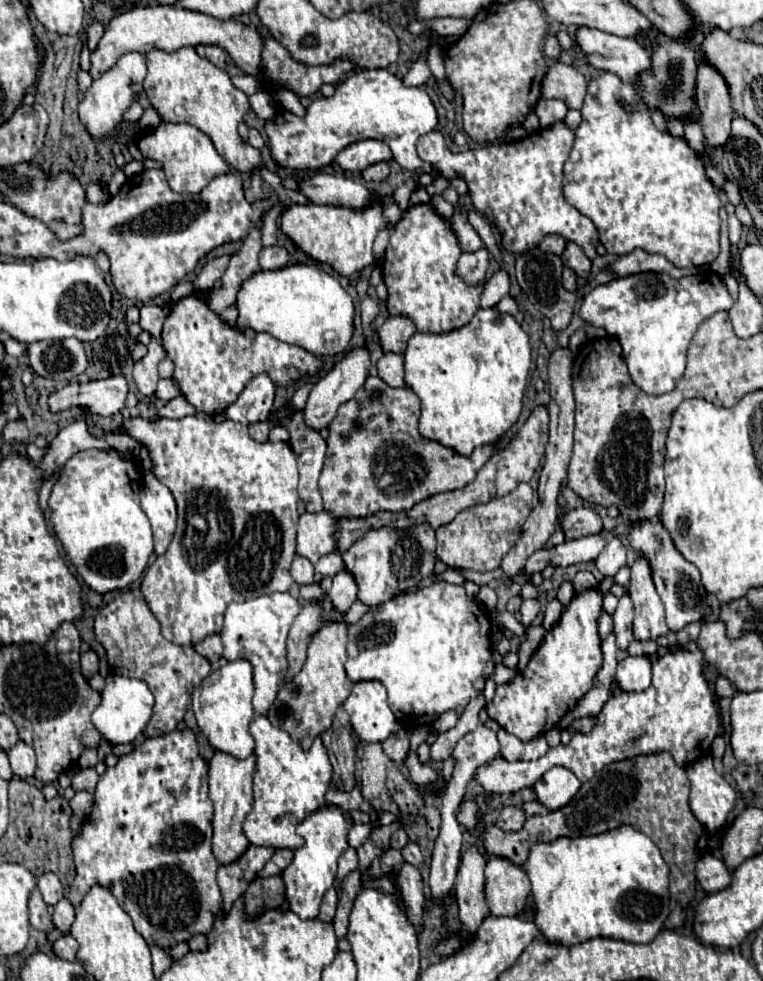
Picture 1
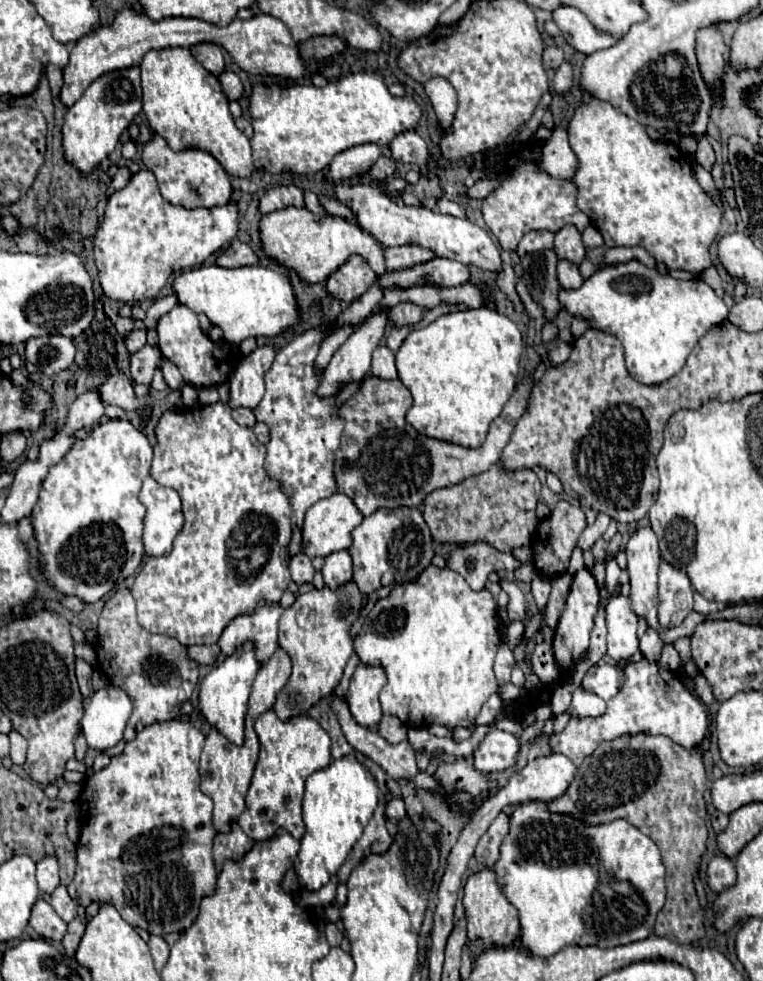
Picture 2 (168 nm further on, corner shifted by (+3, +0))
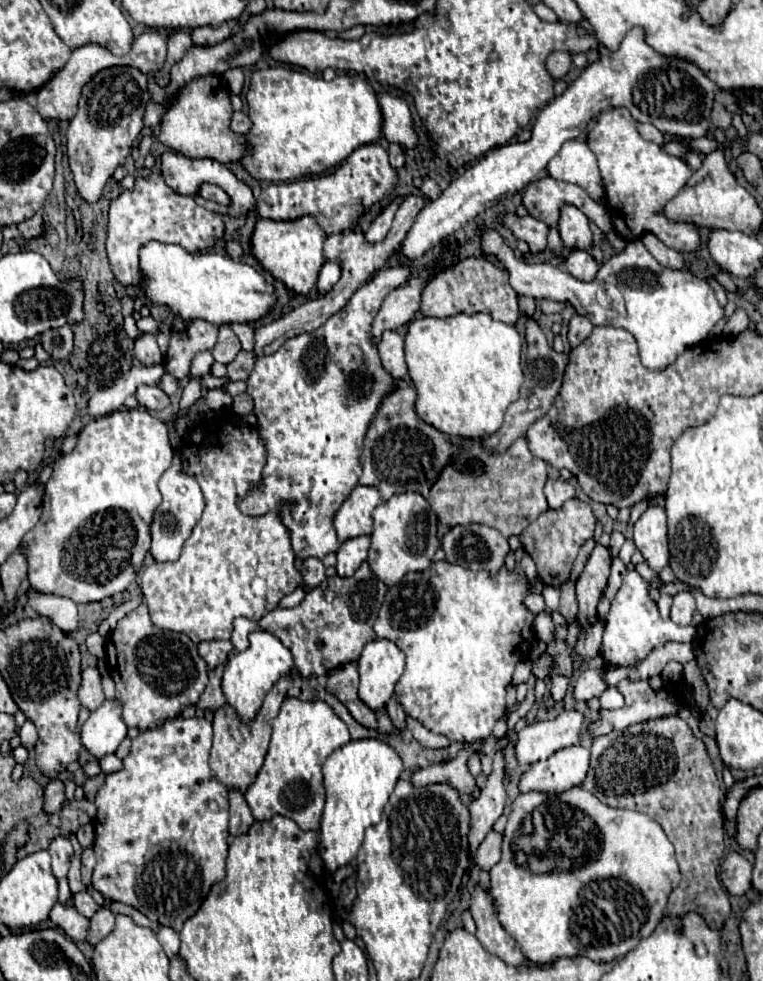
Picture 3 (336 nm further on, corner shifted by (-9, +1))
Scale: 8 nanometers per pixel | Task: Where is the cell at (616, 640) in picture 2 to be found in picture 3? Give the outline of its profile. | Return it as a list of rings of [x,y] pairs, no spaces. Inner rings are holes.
[[[629,570],[623,578],[623,586],[621,590],[617,592],[617,596],[613,598],[611,602],[611,612],[607,616],[607,624],[605,624],[605,632],[603,632],[603,658],[607,664],[611,666],[635,666],[639,664],[655,646],[659,644],[665,644],[669,640],[673,642],[693,642],[697,634],[697,628],[695,626],[677,626],[673,624],[671,620],[661,620],[659,616],[659,610],[657,610],[657,604],[649,598],[649,590],[647,590],[647,582],[635,572],[635,570]]]

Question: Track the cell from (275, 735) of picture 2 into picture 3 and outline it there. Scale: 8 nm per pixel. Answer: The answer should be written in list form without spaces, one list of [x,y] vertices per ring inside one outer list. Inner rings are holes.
[[[285,698],[281,712],[271,720],[273,736],[257,780],[245,792],[255,820],[271,820],[275,814],[297,822],[301,830],[319,830],[325,804],[321,766],[333,750],[349,742],[349,730],[325,702],[301,702]]]

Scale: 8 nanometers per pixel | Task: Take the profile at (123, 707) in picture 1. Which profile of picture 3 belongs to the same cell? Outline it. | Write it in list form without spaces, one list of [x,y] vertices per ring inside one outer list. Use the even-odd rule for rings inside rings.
[[[105,700],[97,710],[91,712],[89,720],[83,724],[81,742],[95,756],[103,758],[105,754],[113,754],[117,746],[127,736],[127,724],[121,718],[123,702],[121,700]]]

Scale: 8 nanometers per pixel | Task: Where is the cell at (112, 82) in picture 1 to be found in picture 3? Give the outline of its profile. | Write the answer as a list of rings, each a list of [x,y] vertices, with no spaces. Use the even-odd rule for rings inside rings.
[[[131,66],[105,68],[85,86],[79,110],[67,128],[67,156],[77,190],[87,202],[97,202],[101,198],[103,186],[113,176],[115,168],[131,154],[131,146],[143,128],[149,102],[149,76]]]

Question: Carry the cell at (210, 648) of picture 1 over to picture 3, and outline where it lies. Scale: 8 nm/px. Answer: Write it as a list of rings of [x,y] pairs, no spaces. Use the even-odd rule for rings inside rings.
[[[209,640],[209,642],[199,644],[199,654],[207,662],[209,668],[215,668],[217,664],[227,662],[231,648],[233,648],[233,644],[229,640]]]

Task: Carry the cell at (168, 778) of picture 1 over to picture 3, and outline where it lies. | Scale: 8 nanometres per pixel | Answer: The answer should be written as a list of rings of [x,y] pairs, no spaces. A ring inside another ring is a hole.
[[[173,718],[165,722],[163,726],[155,730],[143,730],[131,746],[131,752],[123,758],[123,768],[119,772],[113,772],[105,778],[105,784],[99,788],[95,796],[95,806],[97,806],[97,826],[95,826],[95,856],[97,864],[93,868],[93,888],[103,892],[105,896],[123,902],[127,906],[133,906],[141,914],[145,914],[149,920],[161,922],[161,926],[169,926],[175,932],[183,928],[183,924],[199,910],[203,900],[207,898],[211,886],[215,882],[221,882],[225,878],[225,860],[227,860],[227,820],[229,820],[229,802],[227,802],[227,790],[221,786],[211,770],[209,770],[209,750],[211,750],[211,740],[213,740],[213,726],[205,718]],[[209,802],[217,802],[217,810],[209,808]]]

